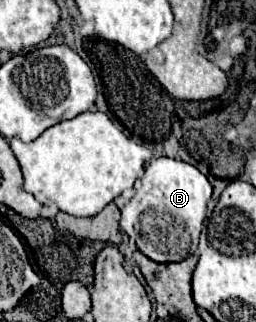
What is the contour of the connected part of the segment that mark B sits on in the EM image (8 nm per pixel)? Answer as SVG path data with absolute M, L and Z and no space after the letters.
M159 157L153 159L141 177L133 199L123 207L120 229L127 233L143 255L157 263L183 261L197 249L199 233L208 219L207 201L211 199L211 183L193 165Z

